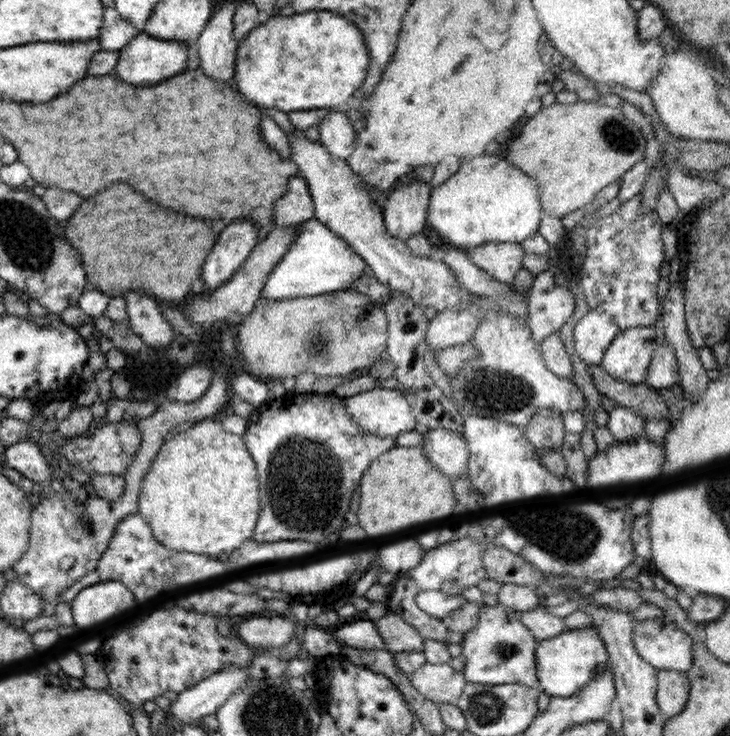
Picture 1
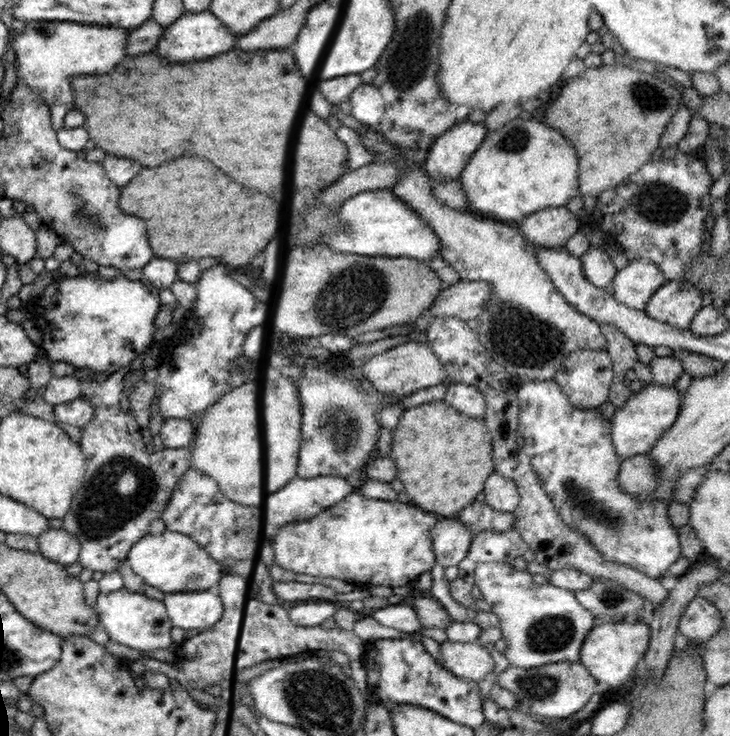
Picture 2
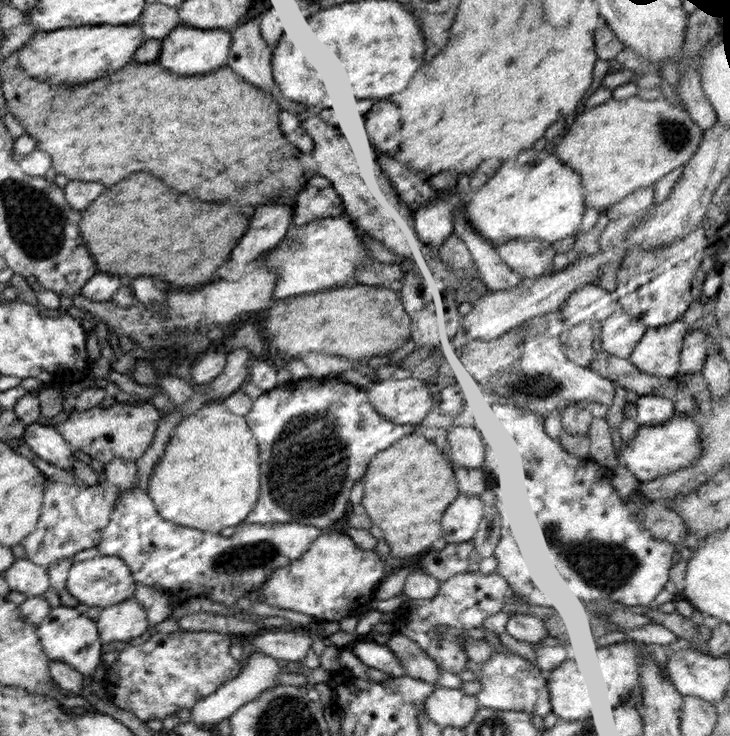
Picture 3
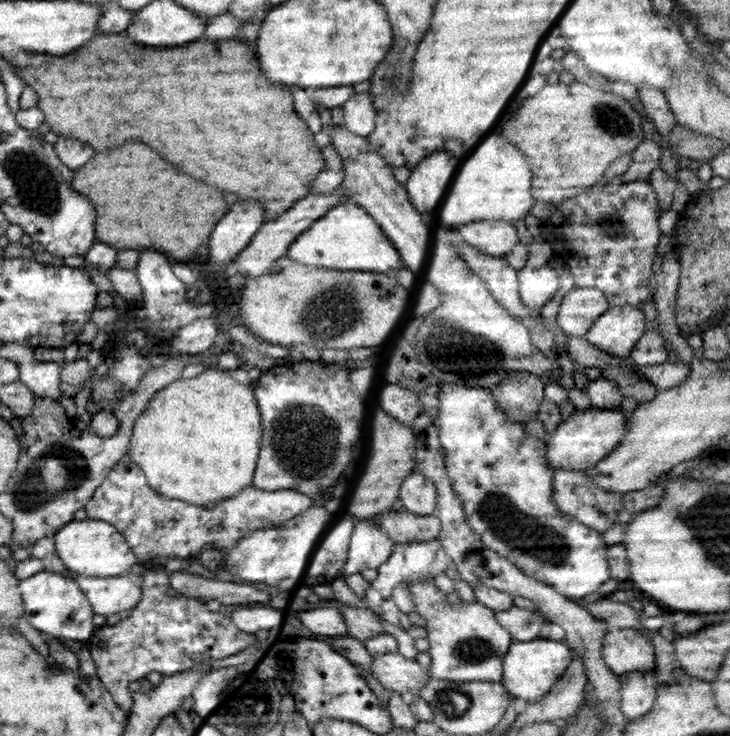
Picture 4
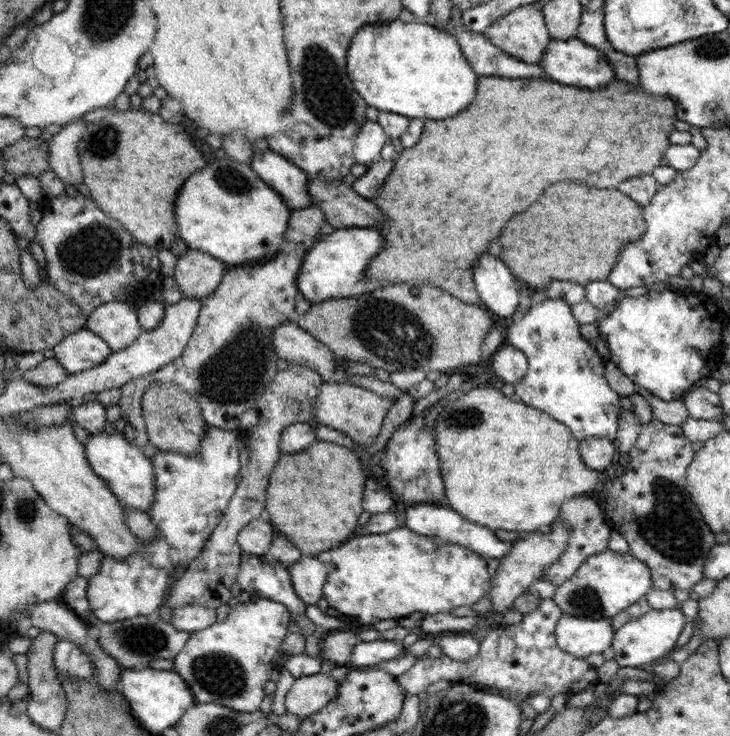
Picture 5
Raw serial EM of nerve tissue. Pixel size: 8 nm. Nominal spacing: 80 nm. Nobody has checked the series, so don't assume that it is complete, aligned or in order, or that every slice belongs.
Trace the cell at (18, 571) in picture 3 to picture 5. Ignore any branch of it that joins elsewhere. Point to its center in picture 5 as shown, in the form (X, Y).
(722, 559)

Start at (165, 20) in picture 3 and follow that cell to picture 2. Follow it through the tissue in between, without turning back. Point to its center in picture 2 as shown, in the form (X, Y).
(168, 6)

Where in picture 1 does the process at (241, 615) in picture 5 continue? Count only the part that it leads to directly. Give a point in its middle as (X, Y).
(500, 651)

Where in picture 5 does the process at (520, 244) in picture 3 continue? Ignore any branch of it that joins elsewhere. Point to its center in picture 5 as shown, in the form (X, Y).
(197, 275)

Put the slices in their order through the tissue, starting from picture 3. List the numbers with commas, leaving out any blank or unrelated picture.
3, 1, 4, 2, 5

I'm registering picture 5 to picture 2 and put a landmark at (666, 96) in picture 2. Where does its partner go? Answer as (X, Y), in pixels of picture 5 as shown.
(78, 141)

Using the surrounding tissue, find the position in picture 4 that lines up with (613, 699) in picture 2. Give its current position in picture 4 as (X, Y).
(525, 720)

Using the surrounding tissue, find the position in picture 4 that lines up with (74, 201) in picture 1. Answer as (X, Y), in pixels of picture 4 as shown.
(88, 151)

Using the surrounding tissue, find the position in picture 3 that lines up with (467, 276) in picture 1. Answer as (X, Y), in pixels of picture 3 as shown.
(498, 276)

